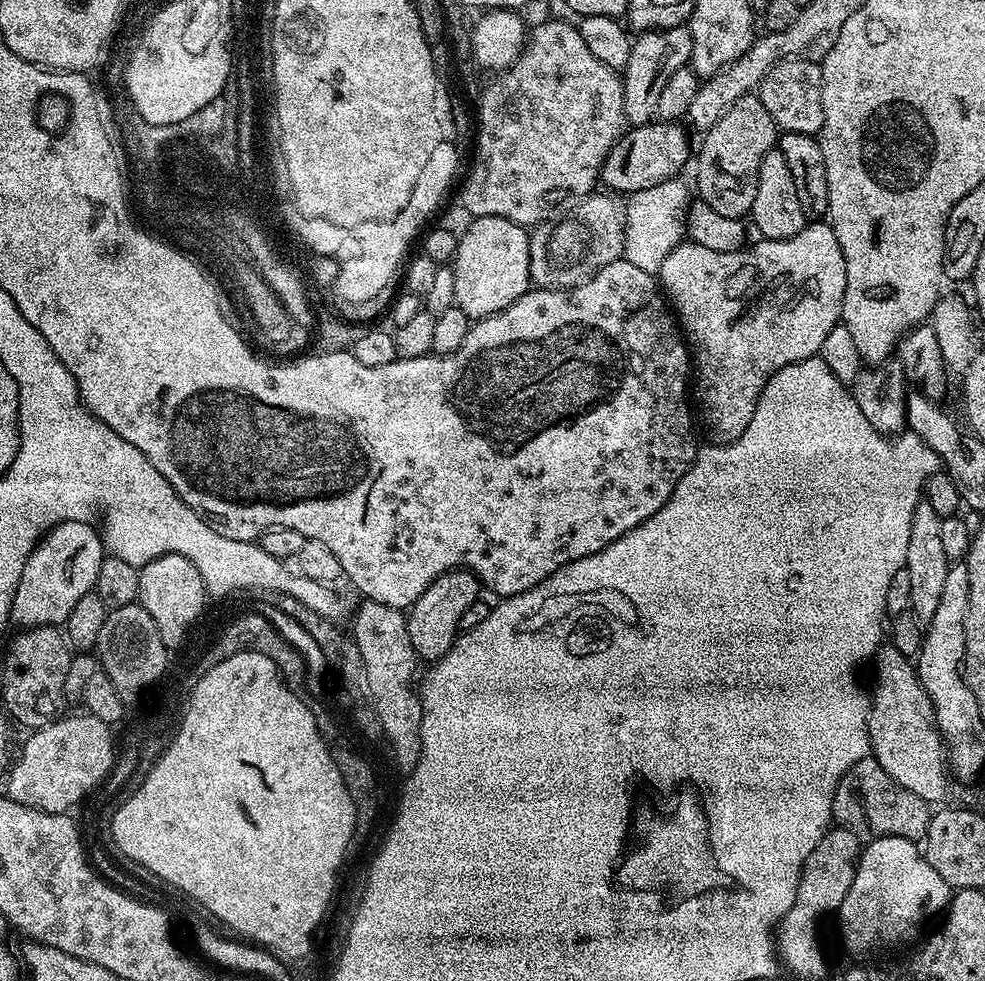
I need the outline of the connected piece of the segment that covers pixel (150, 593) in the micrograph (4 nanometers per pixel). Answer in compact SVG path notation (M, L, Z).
M166 554L154 558L149 564L139 569L140 593L138 603L144 607L146 614L154 618L154 626L158 626L158 634L162 642L175 649L175 644L184 640L184 635L192 628L192 623L204 612L204 596L206 589L202 582L202 574L186 558L178 554Z

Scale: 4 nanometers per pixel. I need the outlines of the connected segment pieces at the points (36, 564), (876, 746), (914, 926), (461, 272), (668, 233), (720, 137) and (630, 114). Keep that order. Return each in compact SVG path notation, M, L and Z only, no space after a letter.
M67 520L55 524L40 537L35 548L22 566L22 578L18 578L18 590L14 590L14 602L10 617L17 629L60 626L74 610L78 598L96 587L98 570L106 559L106 549L101 533L83 520Z
M885 643L877 648L875 656L870 661L872 668L872 688L870 687L870 703L868 706L868 742L871 755L898 782L898 786L906 786L906 790L914 790L918 798L929 802L940 800L948 792L948 776L950 765L944 742L940 738L940 728L936 725L934 706L920 684L913 661L899 653L891 643Z
M877 836L863 845L854 882L838 913L844 944L860 956L908 940L931 916L939 917L952 899L953 889L924 859L917 841L902 836Z
M478 216L471 223L464 233L459 233L451 269L454 274L455 307L475 322L506 310L506 306L522 298L529 291L532 275L529 233L525 225L497 216Z
M677 178L658 182L650 190L638 190L627 197L628 205L623 205L624 213L624 254L623 259L634 262L638 270L659 273L662 262L674 246L678 246L686 236L690 197L683 179Z
M749 94L738 98L718 118L718 122L713 128L707 129L703 133L704 141L694 156L694 168L696 164L696 188L700 191L699 199L704 201L711 210L718 214L726 215L728 218L741 219L751 213L754 206L754 194L758 194L758 170L760 169L760 160L766 153L773 151L774 145L778 140L778 129L774 118L770 118L770 113L766 111L766 106L762 106L759 95Z
M687 27L657 28L655 32L639 33L632 41L630 62L622 70L624 82L624 119L629 125L651 124L657 119L658 98L662 86L674 70L685 67L690 58L692 39Z

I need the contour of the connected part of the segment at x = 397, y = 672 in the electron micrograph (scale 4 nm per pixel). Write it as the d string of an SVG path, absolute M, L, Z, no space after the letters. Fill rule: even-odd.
M364 600L361 608L357 610L356 617L352 620L350 635L355 640L358 651L362 656L362 663L366 668L367 681L369 683L367 695L370 697L370 705L382 724L382 730L386 738L394 748L396 756L395 767L400 767L404 774L412 772L422 754L422 706L417 689L412 688L412 679L416 676L416 664L418 657L414 646L410 642L410 630L408 629L407 615L399 608L391 608L382 602Z

